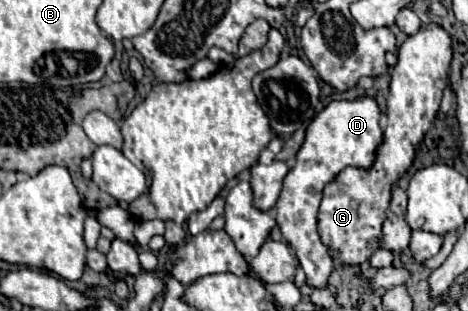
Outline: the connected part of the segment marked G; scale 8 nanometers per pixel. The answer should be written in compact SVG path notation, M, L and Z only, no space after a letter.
M426 25L402 43L390 81L384 139L378 145L374 165L370 169L346 167L324 189L318 209L318 235L330 253L334 253L334 261L358 267L366 263L380 247L382 221L386 221L392 187L412 167L416 151L436 119L442 91L450 73L450 61L450 35L438 25Z

